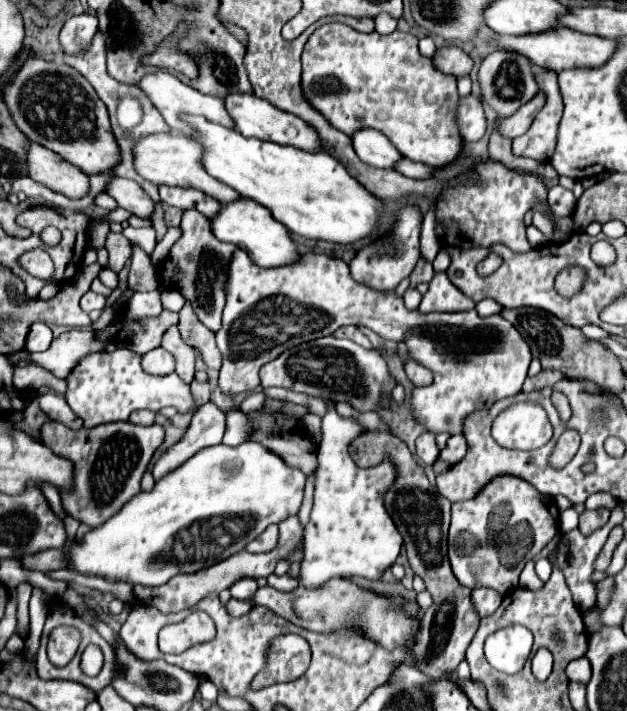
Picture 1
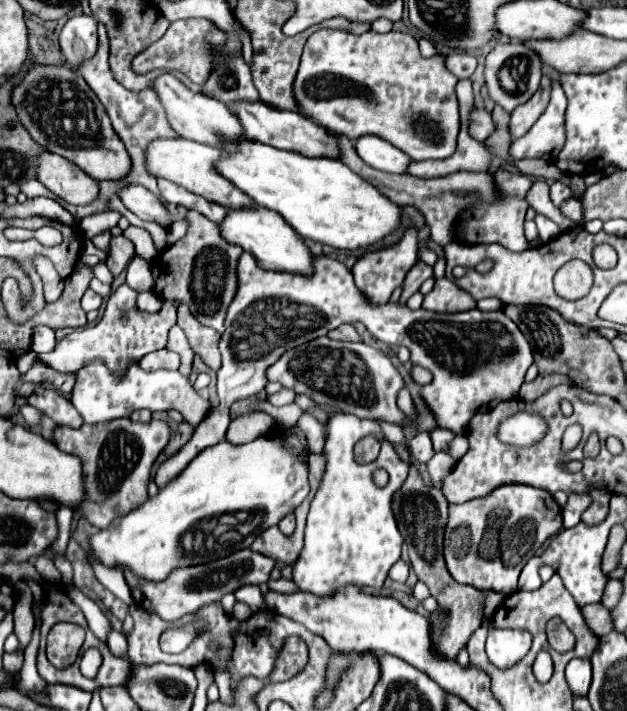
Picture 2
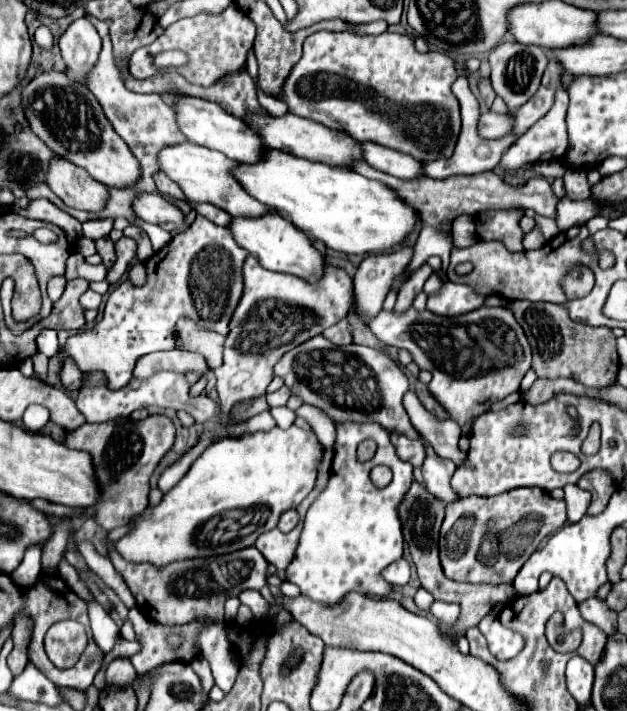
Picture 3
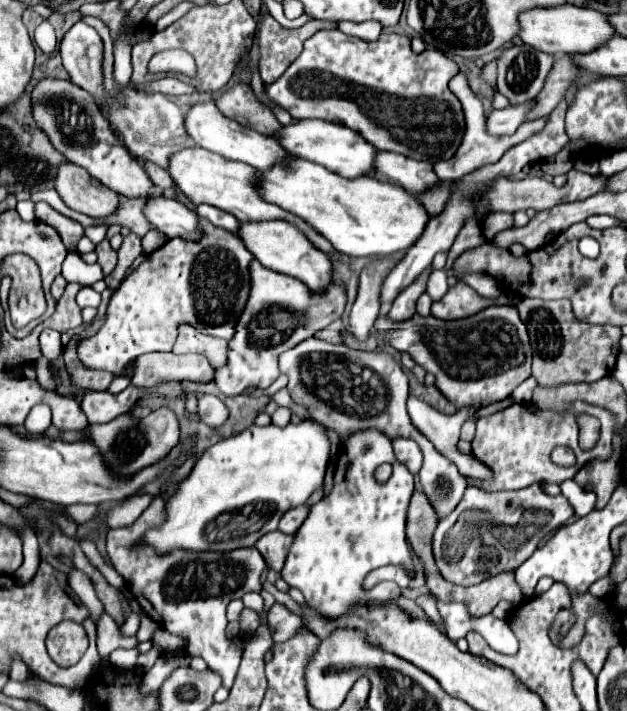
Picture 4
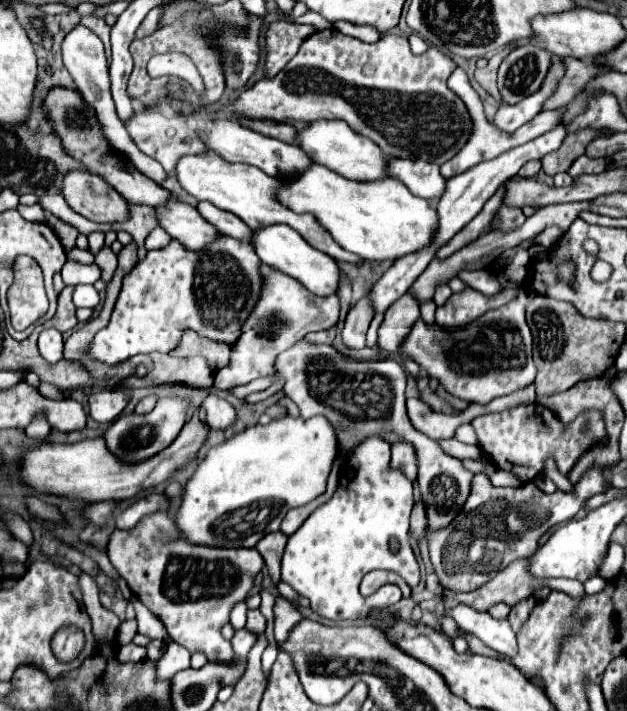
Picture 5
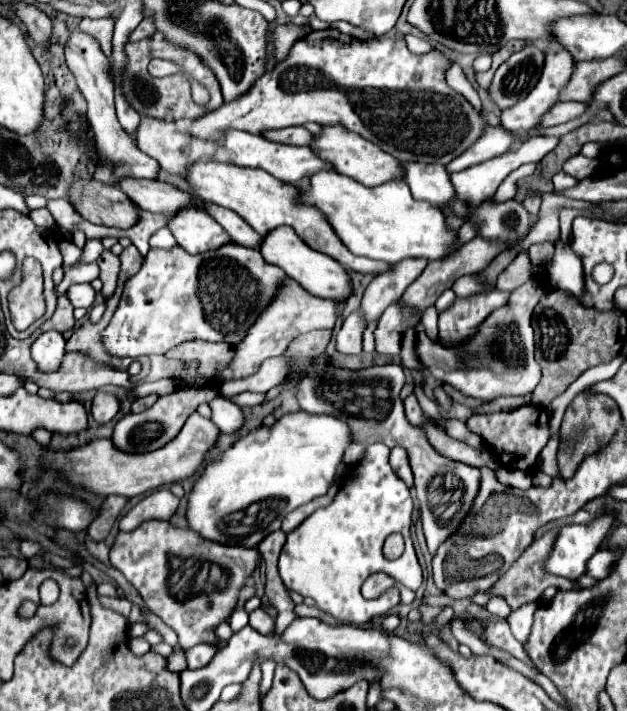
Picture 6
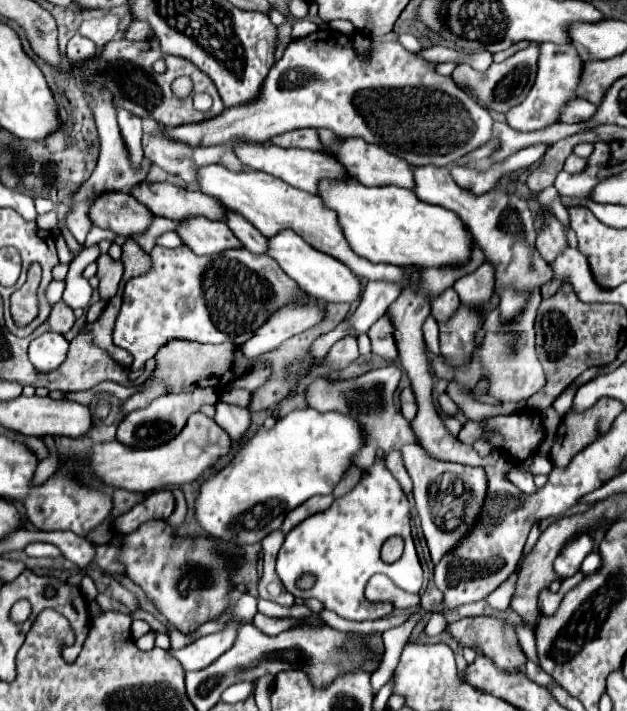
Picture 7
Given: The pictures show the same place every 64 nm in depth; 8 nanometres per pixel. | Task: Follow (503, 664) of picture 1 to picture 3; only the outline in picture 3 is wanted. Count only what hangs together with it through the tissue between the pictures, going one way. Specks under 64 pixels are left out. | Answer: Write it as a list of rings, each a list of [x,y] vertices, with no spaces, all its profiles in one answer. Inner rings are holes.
[[[486,614],[478,624],[480,632],[484,632],[488,640],[488,650],[496,660],[510,660],[524,648],[524,636],[502,626],[496,614]]]

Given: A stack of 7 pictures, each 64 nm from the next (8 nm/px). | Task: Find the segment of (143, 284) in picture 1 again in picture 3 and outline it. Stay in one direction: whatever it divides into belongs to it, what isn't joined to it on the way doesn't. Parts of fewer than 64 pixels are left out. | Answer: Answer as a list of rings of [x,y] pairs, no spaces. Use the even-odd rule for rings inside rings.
[[[136,262],[130,266],[128,270],[128,280],[134,284],[134,286],[142,286],[147,280],[147,270],[143,262]]]

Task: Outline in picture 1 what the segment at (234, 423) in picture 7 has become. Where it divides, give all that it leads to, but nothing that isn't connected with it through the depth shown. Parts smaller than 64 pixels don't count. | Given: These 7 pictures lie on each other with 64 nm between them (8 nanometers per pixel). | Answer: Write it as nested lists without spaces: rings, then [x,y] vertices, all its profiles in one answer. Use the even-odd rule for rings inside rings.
[[[130,348],[84,356],[66,378],[66,402],[74,414],[84,420],[86,428],[128,420],[130,412],[142,408],[158,412],[160,408],[174,406],[180,414],[196,410],[188,384],[184,384],[174,372],[166,376],[146,374],[140,366],[140,356]]]

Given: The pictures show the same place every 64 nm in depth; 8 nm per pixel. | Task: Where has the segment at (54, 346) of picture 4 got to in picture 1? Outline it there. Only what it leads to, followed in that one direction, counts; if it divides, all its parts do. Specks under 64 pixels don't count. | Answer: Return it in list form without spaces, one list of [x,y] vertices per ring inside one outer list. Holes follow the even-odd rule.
[[[34,322],[26,336],[26,350],[42,352],[52,342],[52,330],[44,322]]]

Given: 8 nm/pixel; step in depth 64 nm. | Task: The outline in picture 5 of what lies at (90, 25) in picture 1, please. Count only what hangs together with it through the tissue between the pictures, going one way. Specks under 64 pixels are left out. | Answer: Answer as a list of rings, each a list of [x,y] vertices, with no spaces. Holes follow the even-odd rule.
[[[78,24],[72,32],[68,32],[68,36],[64,38],[62,42],[62,58],[64,58],[64,66],[66,70],[70,72],[70,76],[74,78],[74,84],[76,88],[84,94],[84,100],[96,110],[96,116],[104,128],[104,136],[106,140],[110,142],[110,146],[122,154],[134,168],[138,168],[144,176],[152,178],[156,184],[162,184],[168,174],[164,172],[164,168],[160,164],[156,164],[156,160],[152,160],[150,156],[144,156],[136,144],[132,144],[132,140],[128,140],[128,132],[124,132],[124,124],[122,120],[116,116],[116,110],[114,110],[114,100],[110,96],[110,76],[108,76],[108,62],[106,62],[106,56],[104,56],[104,46],[102,46],[102,40],[86,26]]]

